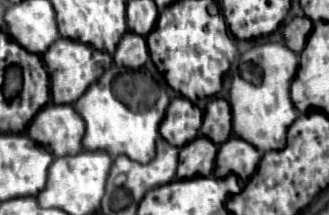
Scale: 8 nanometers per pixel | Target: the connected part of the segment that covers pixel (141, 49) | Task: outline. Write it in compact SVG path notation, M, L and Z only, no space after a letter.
M125 33L123 39L117 45L117 51L113 55L113 61L121 67L129 67L129 69L139 69L145 65L145 61L149 59L149 49L145 43L145 37L137 35L137 33Z

